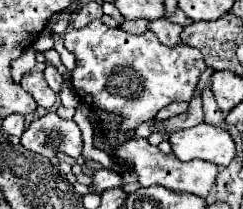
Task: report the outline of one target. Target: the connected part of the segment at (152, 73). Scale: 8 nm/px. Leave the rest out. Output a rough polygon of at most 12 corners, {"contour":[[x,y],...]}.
{"contour":[[102,20],[64,34],[72,86],[134,130],[190,102],[200,50]]}

